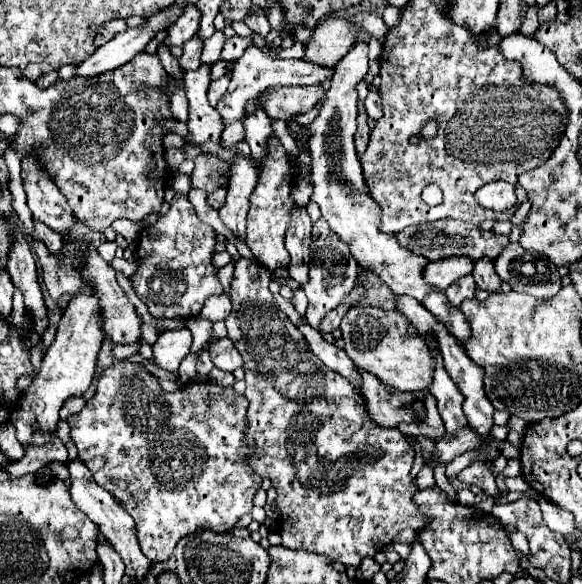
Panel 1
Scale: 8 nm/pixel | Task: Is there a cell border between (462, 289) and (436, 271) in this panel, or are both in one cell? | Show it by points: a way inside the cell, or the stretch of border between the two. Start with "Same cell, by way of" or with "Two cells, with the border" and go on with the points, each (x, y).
Two cells, with the border (444, 291), (449, 286), (451, 286), (453, 282), (459, 280), (459, 278), (463, 279), (464, 277), (467, 277), (469, 274), (472, 274)

